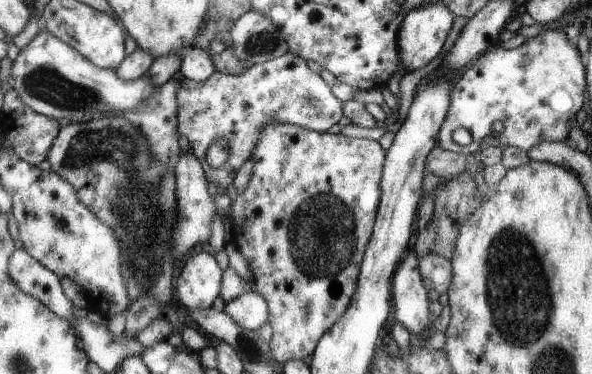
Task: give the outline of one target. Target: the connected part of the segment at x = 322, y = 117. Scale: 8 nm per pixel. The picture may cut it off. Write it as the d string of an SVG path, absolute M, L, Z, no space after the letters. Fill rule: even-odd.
M289 51L251 65L242 75L228 75L216 70L206 81L195 82L186 78L181 81L181 89L177 93L178 129L188 139L208 181L226 191L231 189L242 163L252 157L254 146L266 125L290 123L326 132L344 115L342 103L334 97L328 83L319 73L312 71L304 59ZM216 139L230 141L229 161L218 169L206 161L206 151Z

